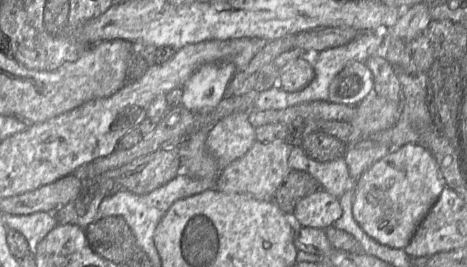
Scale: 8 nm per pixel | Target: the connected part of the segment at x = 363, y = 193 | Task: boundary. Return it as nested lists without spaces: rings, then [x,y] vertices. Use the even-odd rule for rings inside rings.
[[[418,143],[405,144],[375,162],[358,178],[352,204],[353,218],[367,235],[382,245],[404,249],[445,185],[431,152]]]

